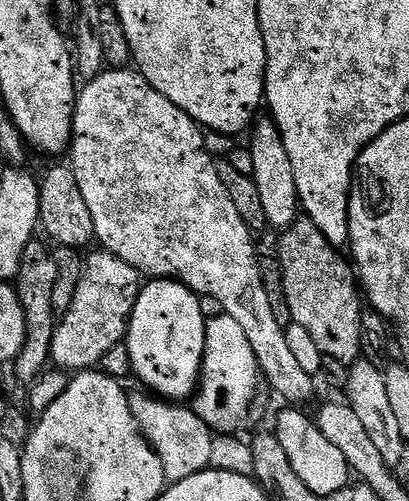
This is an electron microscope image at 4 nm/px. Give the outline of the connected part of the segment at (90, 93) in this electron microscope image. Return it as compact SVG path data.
M128 68L105 70L93 80L87 81L79 89L76 97L76 109L72 119L70 167L74 178L78 178L78 190L82 190L82 198L86 198L86 207L90 209L90 215L94 217L94 230L99 247L103 251L122 258L122 262L130 262L130 266L134 266L140 271L141 277L179 280L199 297L218 298L218 302L222 302L224 307L224 315L234 318L234 322L238 322L238 326L242 326L246 338L250 338L250 346L254 346L254 354L258 358L260 375L266 381L267 387L269 384L282 399L289 400L287 402L289 405L303 405L303 400L308 400L315 394L317 381L310 374L306 374L306 370L302 370L302 365L294 359L294 354L286 342L285 325L280 324L278 318L274 318L274 310L270 307L270 298L266 294L266 286L262 282L260 260L258 255L256 256L256 244L252 241L255 240L254 234L246 226L242 214L238 214L238 206L234 206L234 202L230 202L226 186L216 169L216 160L204 149L204 136L206 137L205 129L192 120L190 114L186 114L186 110L174 106L174 102L170 102L170 98L158 94L158 90L154 90L154 86L150 86L150 82L146 82L146 78L141 76L139 71Z

